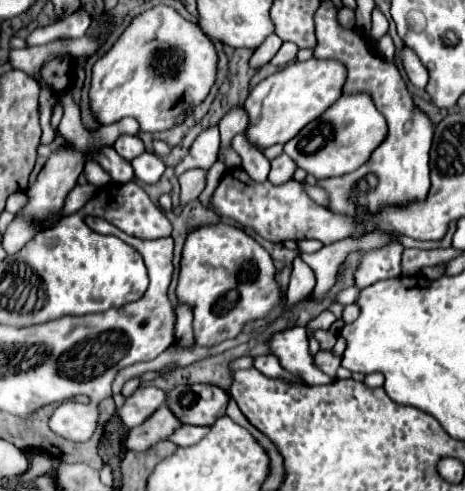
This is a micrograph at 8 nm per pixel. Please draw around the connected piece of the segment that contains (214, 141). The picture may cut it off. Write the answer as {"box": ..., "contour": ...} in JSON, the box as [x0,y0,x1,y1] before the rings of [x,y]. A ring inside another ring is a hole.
{"box":[174,126,220,176],"contour":[[[212,126],[196,136],[192,142],[188,154],[182,158],[182,162],[174,167],[176,176],[193,168],[208,170],[214,164],[214,150],[220,148],[220,132],[218,126]]]}

